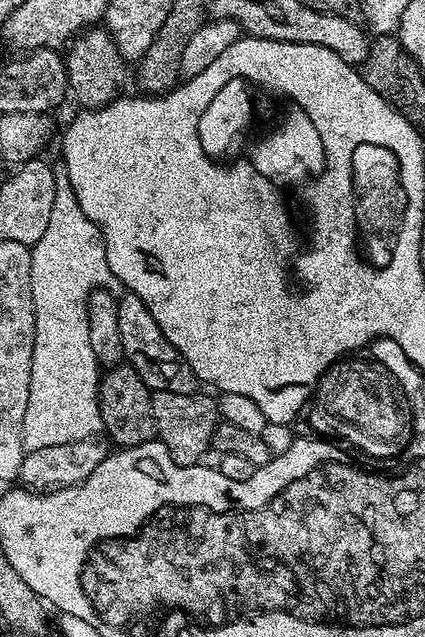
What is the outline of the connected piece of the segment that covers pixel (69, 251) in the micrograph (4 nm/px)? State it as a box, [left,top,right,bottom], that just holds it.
[23,171,112,451]

